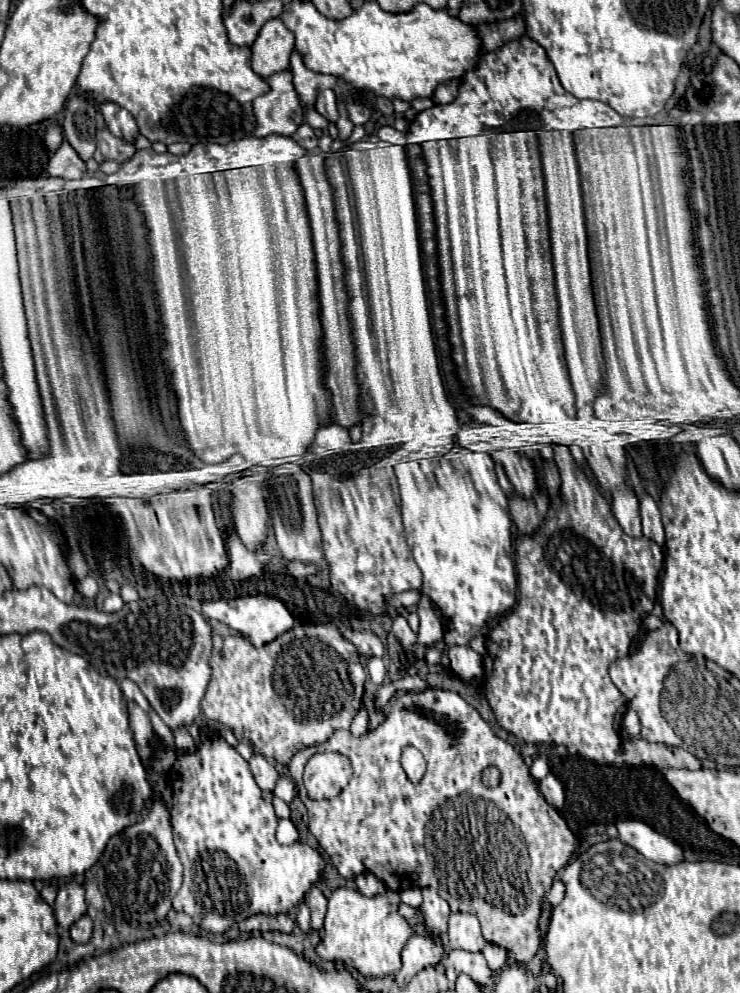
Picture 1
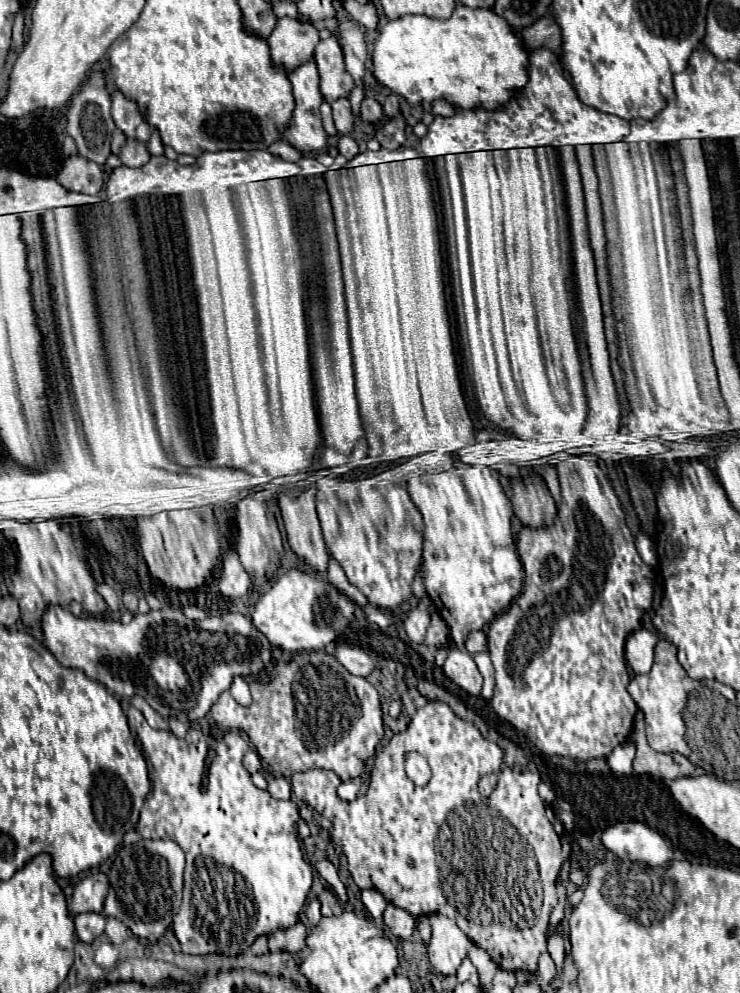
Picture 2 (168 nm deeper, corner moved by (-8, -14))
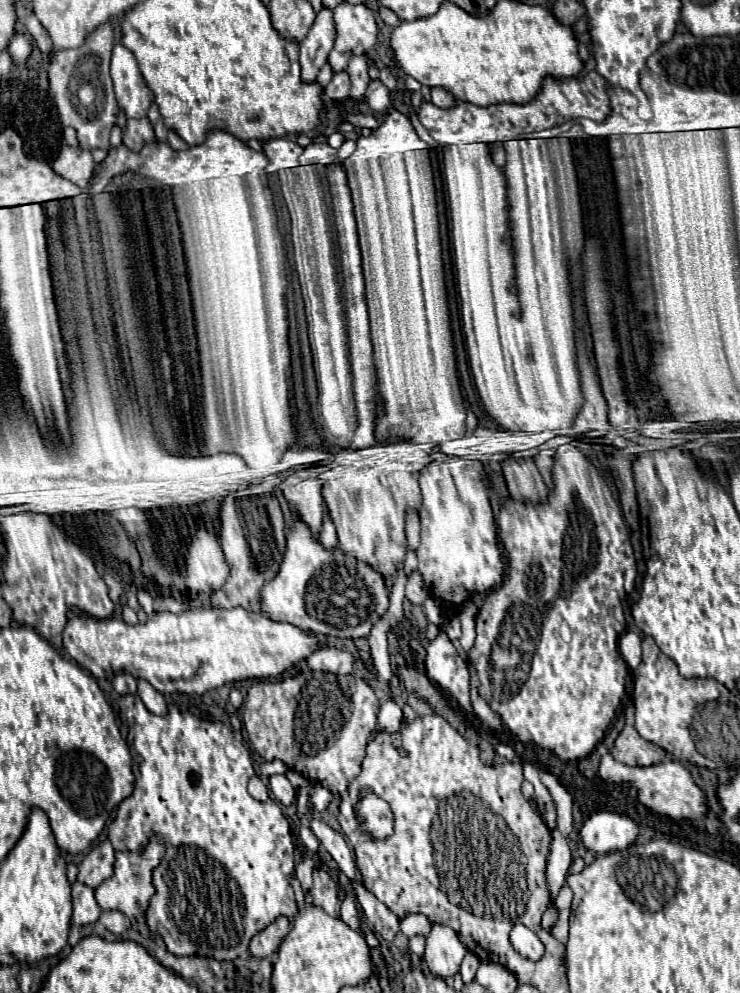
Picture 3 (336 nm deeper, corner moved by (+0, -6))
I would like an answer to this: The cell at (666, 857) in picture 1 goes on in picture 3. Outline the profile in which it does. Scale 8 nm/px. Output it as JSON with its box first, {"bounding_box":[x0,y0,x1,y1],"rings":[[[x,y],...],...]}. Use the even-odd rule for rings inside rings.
{"bounding_box":[579,812,639,854],"rings":[[[597,812],[583,822],[579,834],[589,850],[605,854],[633,846],[639,838],[639,826],[629,816],[621,816],[617,812]]]}

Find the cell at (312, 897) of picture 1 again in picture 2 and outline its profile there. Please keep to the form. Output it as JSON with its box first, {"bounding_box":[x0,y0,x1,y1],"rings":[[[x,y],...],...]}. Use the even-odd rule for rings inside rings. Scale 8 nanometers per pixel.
{"bounding_box":[319,890,343,916],"rings":[[[323,890],[319,894],[319,898],[321,898],[321,914],[323,916],[339,916],[343,912],[337,896],[331,890]]]}

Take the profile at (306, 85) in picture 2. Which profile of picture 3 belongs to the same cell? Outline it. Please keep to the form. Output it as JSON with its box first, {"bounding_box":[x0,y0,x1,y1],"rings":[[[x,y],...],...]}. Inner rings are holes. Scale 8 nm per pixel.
{"bounding_box":[299,10,335,84],"rings":[[[321,10],[313,28],[309,30],[307,38],[299,44],[299,64],[301,64],[301,78],[305,84],[313,82],[323,64],[327,64],[327,54],[335,40],[335,26],[333,26],[333,12]]]}

